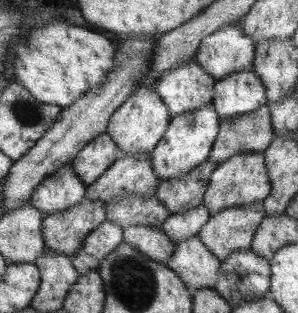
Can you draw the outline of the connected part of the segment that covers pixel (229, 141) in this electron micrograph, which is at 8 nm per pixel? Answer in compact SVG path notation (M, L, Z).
M266 105L246 114L226 117L219 122L218 134L207 159L218 164L236 153L262 153L272 137L270 113Z

